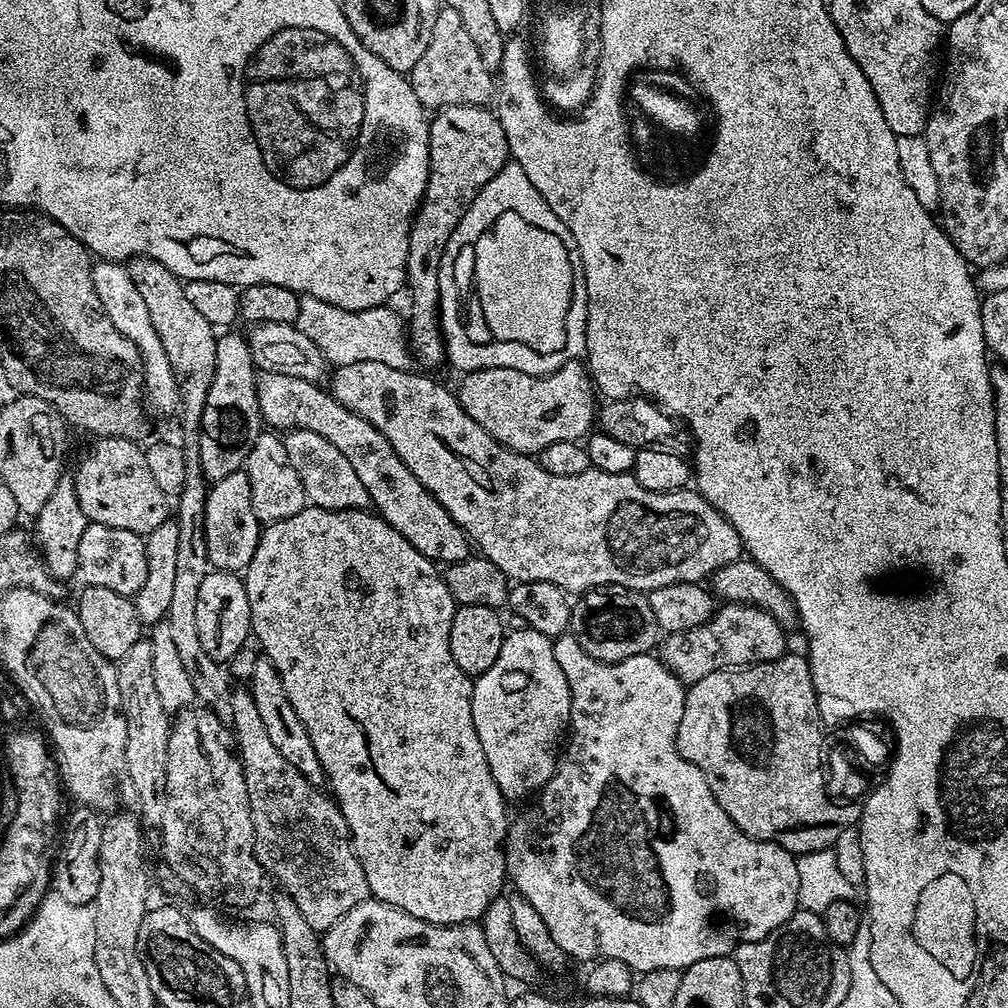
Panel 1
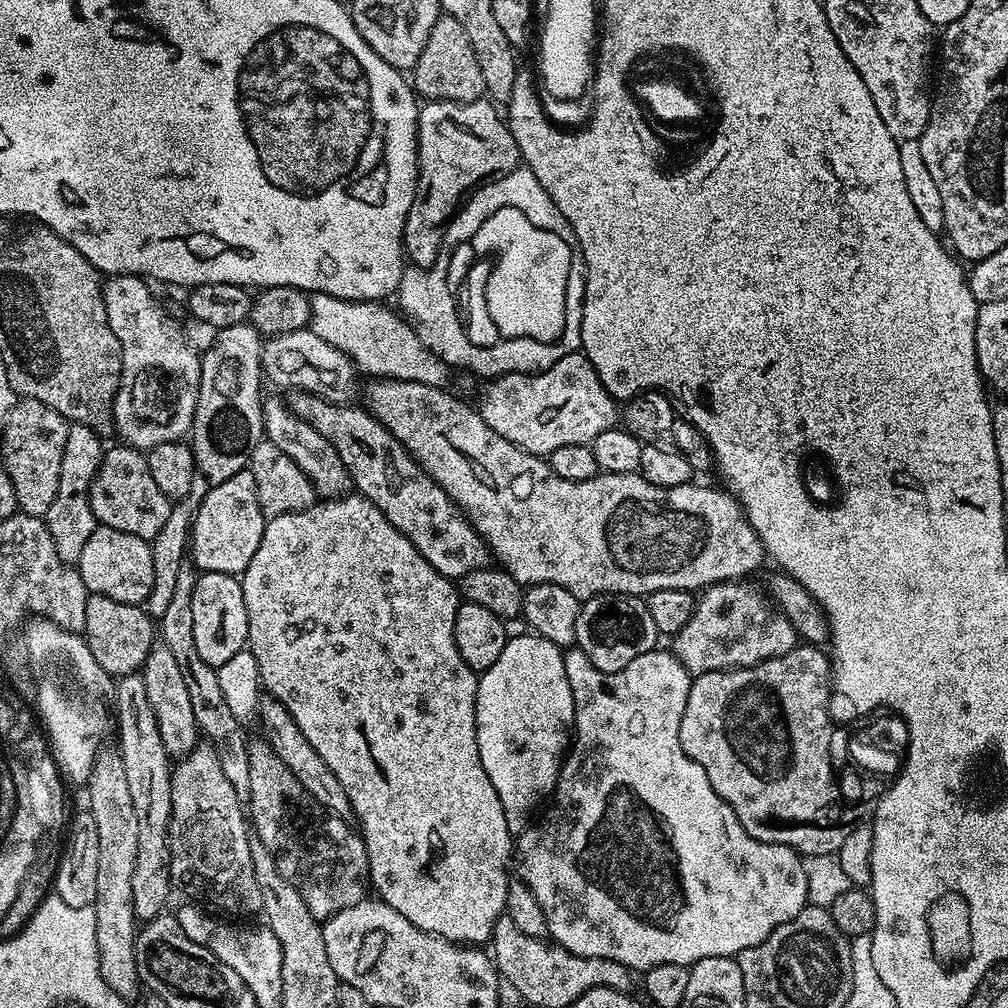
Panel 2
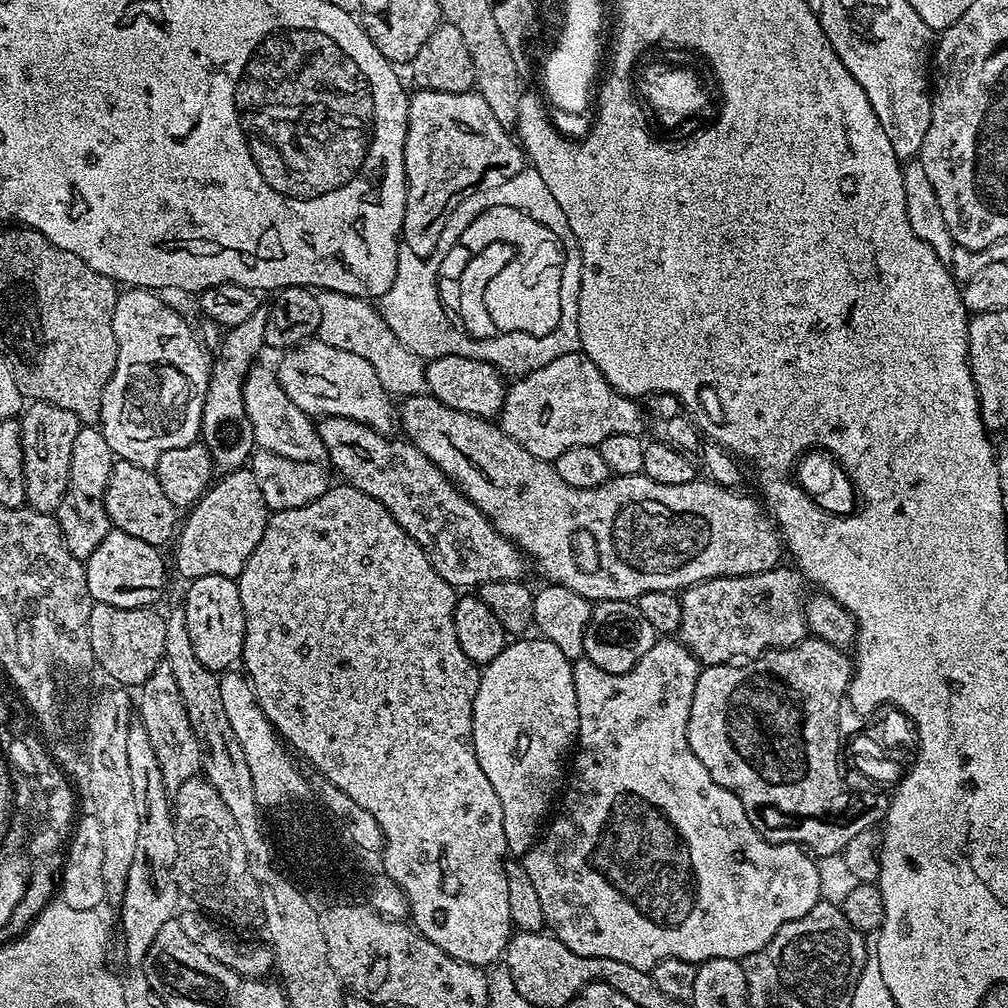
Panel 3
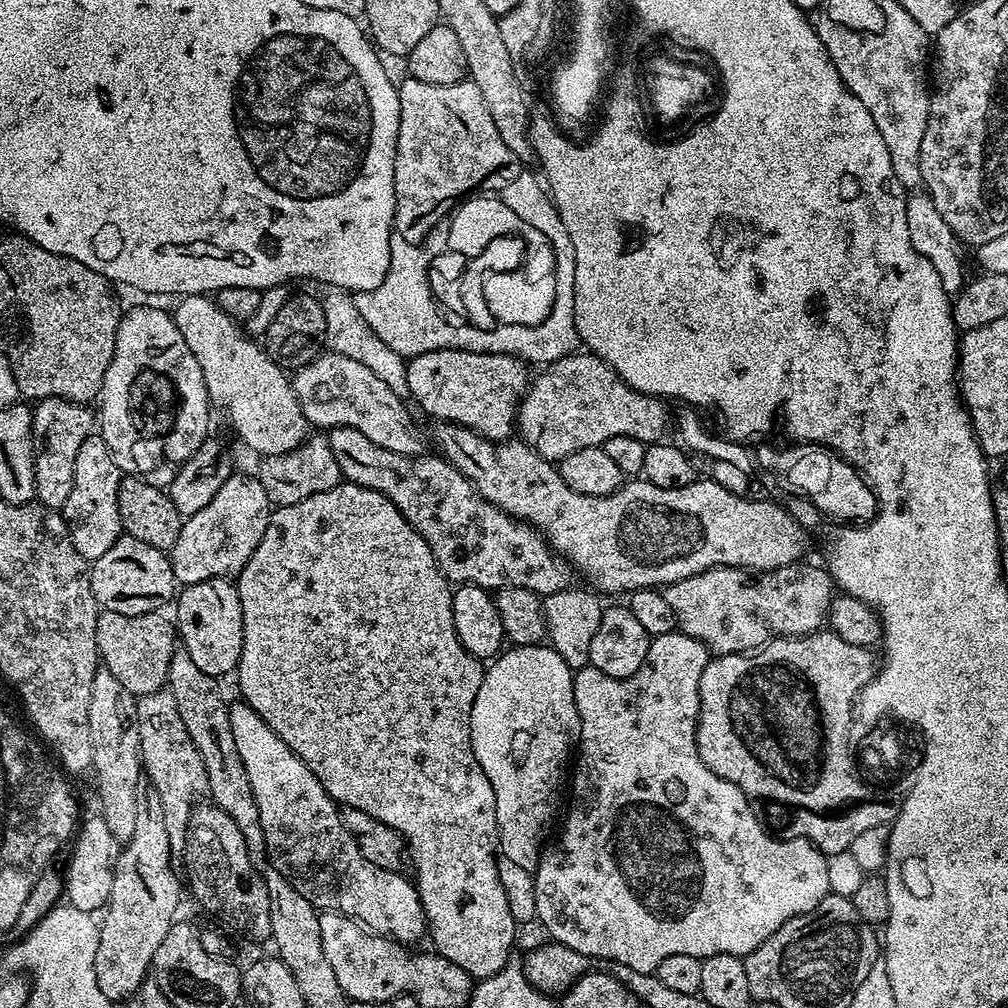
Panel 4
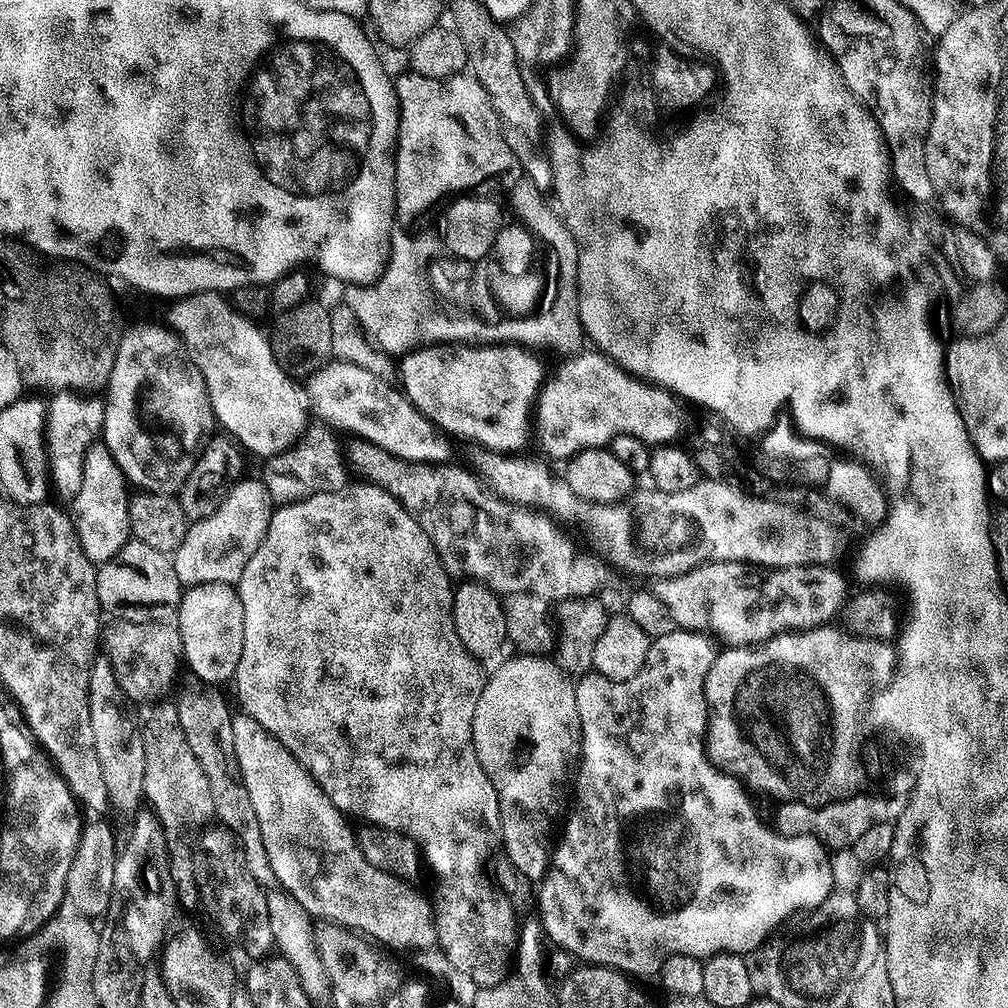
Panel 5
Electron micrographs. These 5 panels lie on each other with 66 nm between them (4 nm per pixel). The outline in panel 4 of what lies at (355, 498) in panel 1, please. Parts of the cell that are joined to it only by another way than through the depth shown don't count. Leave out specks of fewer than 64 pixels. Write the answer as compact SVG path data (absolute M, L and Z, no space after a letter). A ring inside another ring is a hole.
M211 295L186 296L174 311L176 325L190 346L190 354L202 366L202 378L208 387L208 399L228 411L232 424L244 444L261 457L277 456L294 450L310 435L310 425L303 416L293 381L255 339L246 335L237 321L229 318Z

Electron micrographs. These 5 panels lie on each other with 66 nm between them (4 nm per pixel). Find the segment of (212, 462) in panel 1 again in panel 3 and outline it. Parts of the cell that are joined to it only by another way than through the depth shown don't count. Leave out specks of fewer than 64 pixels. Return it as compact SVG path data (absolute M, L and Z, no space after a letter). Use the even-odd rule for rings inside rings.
M261 310L251 318L246 318L246 322L241 322L239 326L227 329L223 333L224 341L220 344L220 353L214 356L210 364L199 439L210 450L213 465L224 474L245 467L257 447L254 426L250 426L250 418L246 414L244 380L257 363L256 355L262 350L265 351L267 317L267 311Z

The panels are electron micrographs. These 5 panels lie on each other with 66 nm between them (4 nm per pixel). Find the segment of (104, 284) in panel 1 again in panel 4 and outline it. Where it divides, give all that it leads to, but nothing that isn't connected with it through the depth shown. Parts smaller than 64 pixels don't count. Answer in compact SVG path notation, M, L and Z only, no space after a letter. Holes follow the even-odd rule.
M132 308L129 312L127 309L121 315L120 325L116 331L116 349L112 355L112 361L108 363L108 369L100 387L99 404L98 435L104 439L110 454L114 458L114 462L120 468L121 473L124 474L131 474L141 478L155 477L155 472L163 464L172 464L171 466L183 464L185 460L194 455L198 450L198 446L202 446L202 442L209 439L210 436L210 432L208 432L208 408L210 409L210 401L208 399L208 387L202 378L202 366L198 366L198 358L194 358L194 354L190 354L190 346L186 346L186 338L182 336L182 330L176 325L175 319L169 313L167 316L160 308Z

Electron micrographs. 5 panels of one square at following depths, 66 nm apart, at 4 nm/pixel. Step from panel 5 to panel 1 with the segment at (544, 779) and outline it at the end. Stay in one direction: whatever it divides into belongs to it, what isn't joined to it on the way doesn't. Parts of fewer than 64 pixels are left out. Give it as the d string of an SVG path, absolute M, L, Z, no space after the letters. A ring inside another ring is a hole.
M527 626L517 629L505 635L497 661L490 666L490 670L475 677L472 685L474 730L478 730L482 754L486 754L486 762L490 762L490 774L494 774L498 790L502 790L508 802L524 800L528 795L531 797L539 793L546 782L550 782L556 769L558 749L569 731L572 719L570 686L566 682L566 674L562 674L562 666L558 666L554 657L553 639Z

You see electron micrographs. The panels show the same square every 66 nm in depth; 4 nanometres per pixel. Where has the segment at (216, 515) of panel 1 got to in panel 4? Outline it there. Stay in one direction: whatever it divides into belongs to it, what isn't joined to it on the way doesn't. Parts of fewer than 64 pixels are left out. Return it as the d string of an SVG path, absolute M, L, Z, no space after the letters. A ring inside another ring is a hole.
M255 475L229 476L226 482L222 482L222 490L218 490L218 494L214 494L214 498L210 498L210 502L202 506L202 510L198 510L198 514L187 517L181 523L178 542L174 542L170 553L177 585L187 586L206 582L210 578L219 576L232 578L239 574L246 566L246 562L250 562L258 542L262 542L262 534L266 534L269 515L270 501L260 479Z

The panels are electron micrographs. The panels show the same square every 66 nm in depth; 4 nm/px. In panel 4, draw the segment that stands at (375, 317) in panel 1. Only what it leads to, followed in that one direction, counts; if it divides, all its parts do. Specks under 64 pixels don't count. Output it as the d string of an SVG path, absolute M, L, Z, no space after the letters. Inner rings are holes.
M332 290L326 298L323 297L321 304L327 316L327 330L325 332L325 345L329 351L343 354L360 361L364 366L370 368L376 376L391 388L394 394L406 398L411 395L409 390L408 367L405 357L392 350L372 330L366 318L358 310L355 299L344 290Z

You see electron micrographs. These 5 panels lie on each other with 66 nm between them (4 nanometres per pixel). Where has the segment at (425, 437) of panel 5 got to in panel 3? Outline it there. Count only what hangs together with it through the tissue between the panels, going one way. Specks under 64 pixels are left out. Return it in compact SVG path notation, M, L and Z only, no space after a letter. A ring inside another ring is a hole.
M319 338L304 341L281 356L284 357L276 372L279 384L287 397L308 416L348 417L370 425L378 433L395 433L398 420L393 397L380 384L380 378L368 360L353 352L334 348Z

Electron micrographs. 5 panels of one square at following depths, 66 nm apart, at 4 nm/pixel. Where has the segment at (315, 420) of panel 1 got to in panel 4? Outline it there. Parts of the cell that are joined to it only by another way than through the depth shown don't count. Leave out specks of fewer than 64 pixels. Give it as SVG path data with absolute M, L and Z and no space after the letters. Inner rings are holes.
M357 428L331 429L327 438L341 477L390 498L430 546L441 574L453 585L477 584L489 590L525 588L543 598L569 583L548 541L532 525L494 506L443 456L394 453L370 441Z

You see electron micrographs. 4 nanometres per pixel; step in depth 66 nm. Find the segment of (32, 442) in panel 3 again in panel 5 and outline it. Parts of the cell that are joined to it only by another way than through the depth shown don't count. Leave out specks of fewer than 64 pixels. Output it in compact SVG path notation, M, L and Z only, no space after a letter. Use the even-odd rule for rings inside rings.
M58 392L46 404L44 413L44 447L46 449L46 476L50 488L71 502L82 484L84 452L91 444L97 443L104 426L104 405L96 398L81 398L70 392Z

